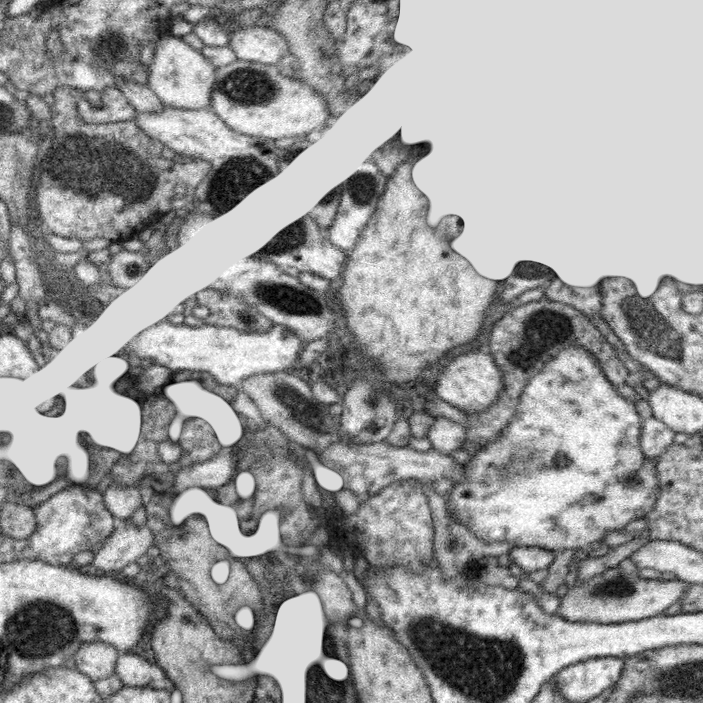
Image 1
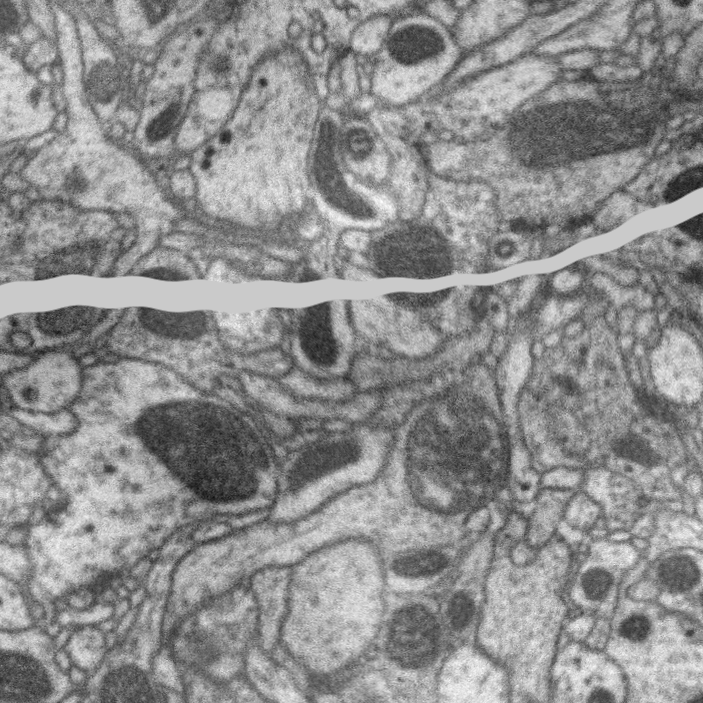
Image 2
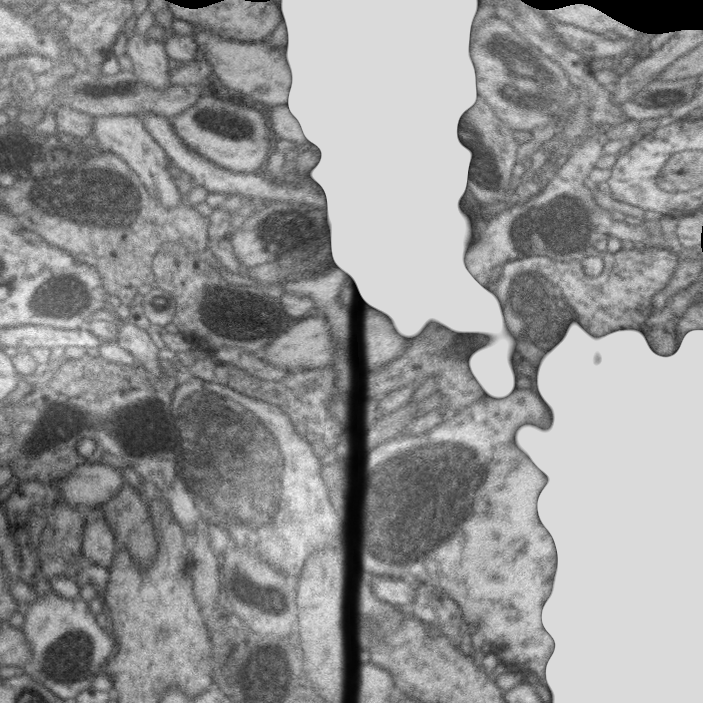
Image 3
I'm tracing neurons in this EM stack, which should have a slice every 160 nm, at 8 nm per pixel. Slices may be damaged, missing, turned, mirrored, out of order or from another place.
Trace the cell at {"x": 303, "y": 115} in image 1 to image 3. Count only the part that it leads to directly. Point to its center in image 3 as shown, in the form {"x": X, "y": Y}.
{"x": 235, "y": 137}

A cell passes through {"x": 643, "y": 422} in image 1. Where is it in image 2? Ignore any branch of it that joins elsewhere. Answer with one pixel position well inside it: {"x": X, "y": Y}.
{"x": 48, "y": 425}

